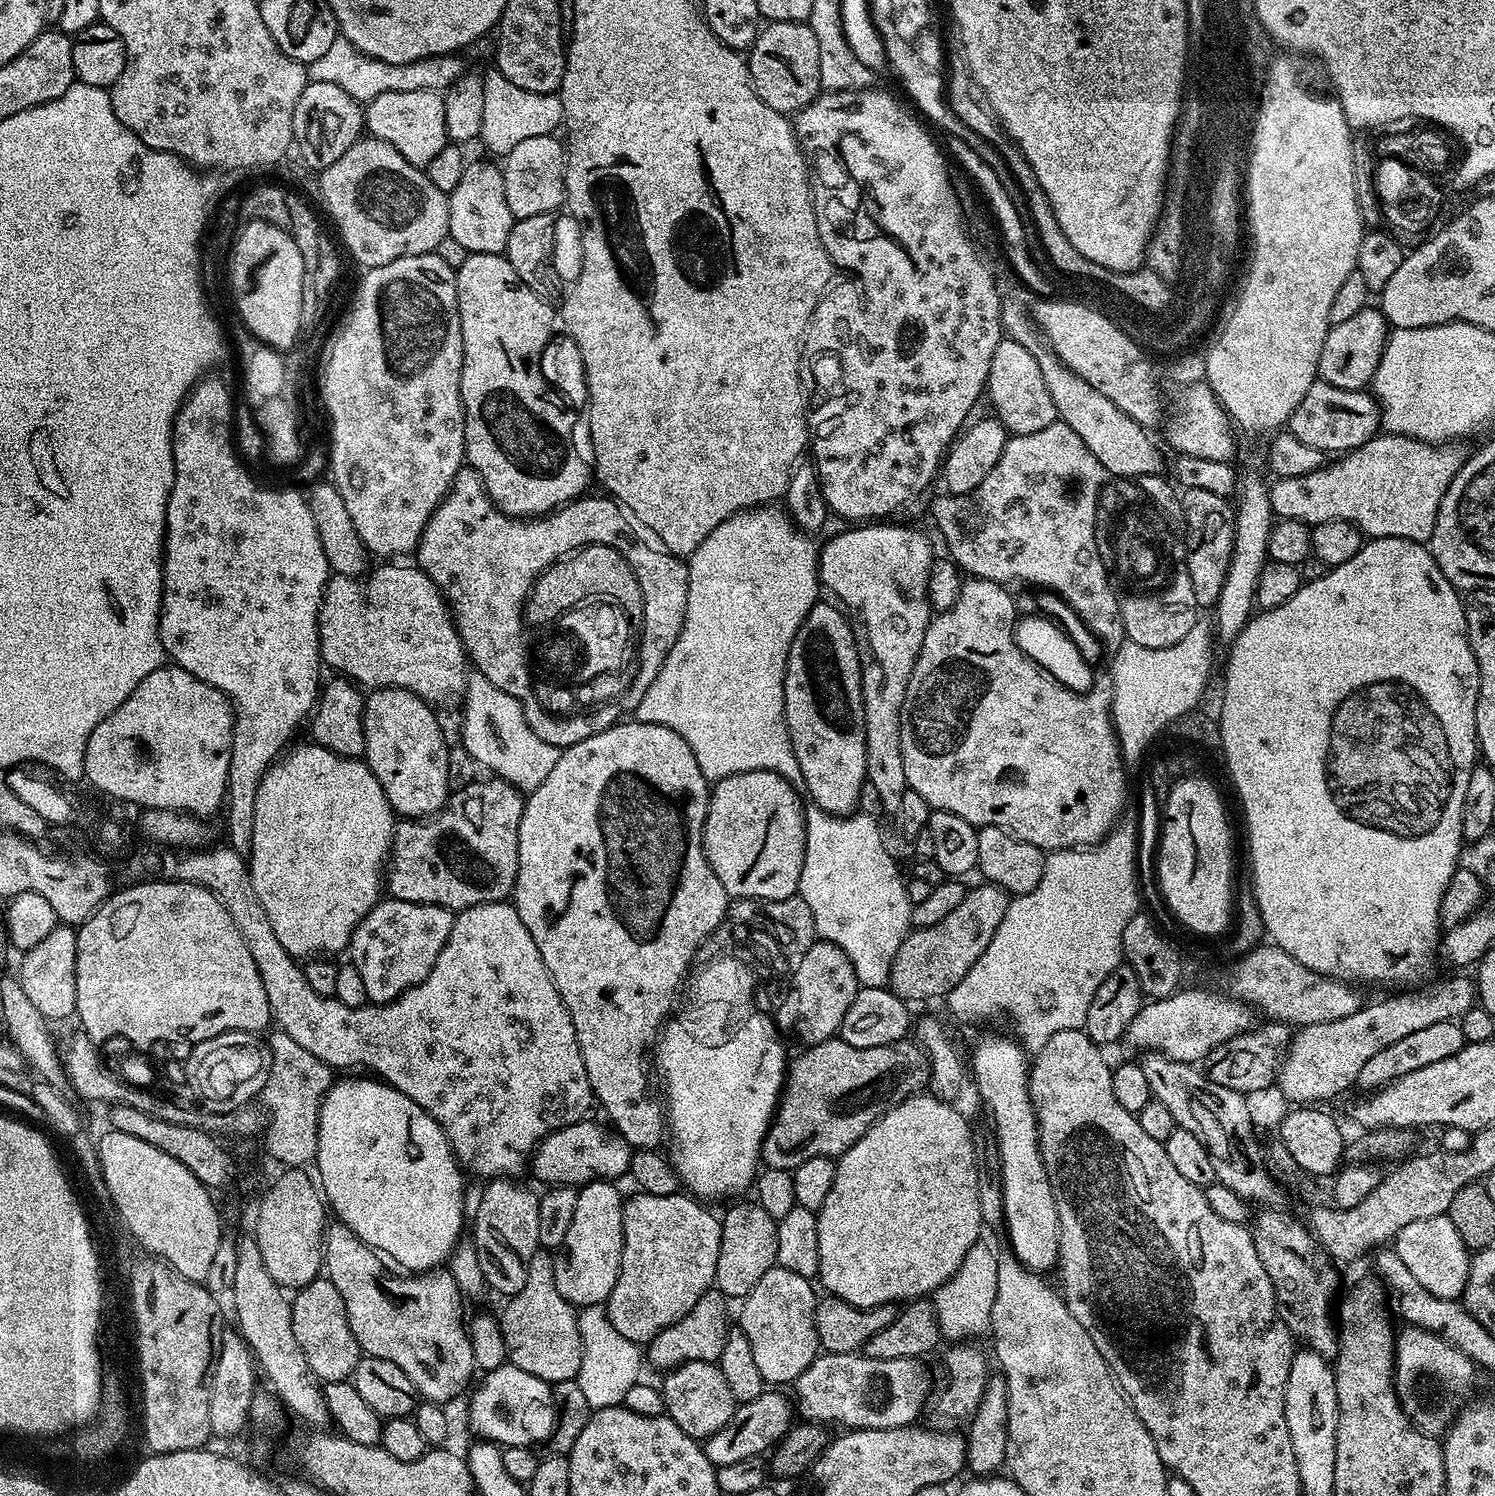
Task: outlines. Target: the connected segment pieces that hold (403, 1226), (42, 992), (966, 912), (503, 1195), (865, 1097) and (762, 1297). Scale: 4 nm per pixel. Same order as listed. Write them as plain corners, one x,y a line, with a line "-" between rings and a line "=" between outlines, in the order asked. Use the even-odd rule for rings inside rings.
379,1078
368,1079
372,1080
337,1079
324,1093
318,1122
315,1175
331,1215
333,1212
339,1223
350,1226
362,1242
375,1248
393,1265
401,1264
404,1267
401,1269
412,1274
431,1272
447,1261
462,1238
460,1231
466,1223
466,1172
456,1161
442,1126
438,1126
418,1102
406,1098
406,1094
=
58,926
38,942
31,950
19,958
18,979
22,991
30,997
30,1002
42,1014
45,1020
55,1022
75,1017
78,1002
78,978
76,977
76,955
78,942
77,929
72,926
=
980,882
977,888
969,887
962,902
958,902
958,907
950,910
942,922
909,931
902,946
898,946
898,954
894,954
892,959
887,987
906,1002
932,1000
935,996
947,997
952,989
960,987
962,978
966,978
978,958
982,958
986,946
990,946
996,937
1009,903
1008,893
996,884
=
492,1178
483,1185
482,1202
478,1206
478,1214
474,1218
476,1224
470,1228
471,1239
476,1241
478,1262
482,1262
482,1274
485,1285
496,1292
501,1292
504,1298
511,1298
515,1292
526,1286
526,1270
530,1258
540,1248
538,1242
538,1202
539,1195
528,1188
523,1188
520,1182
512,1178
=
833,1038
803,1051
788,1065
780,1103
760,1148
763,1163
770,1168
791,1170
802,1166
806,1158
839,1158
870,1130
875,1120
928,1084
928,1056
919,1044
907,1039
886,1046
859,1048
=
775,1266
766,1271
758,1284
750,1290
740,1308
740,1322
738,1328
744,1332
747,1342
750,1342
751,1353
754,1354
755,1365
764,1379
765,1385
784,1386
791,1385
814,1362
821,1351
819,1336
815,1328
815,1309
818,1299
817,1289
812,1289
813,1281
802,1274
794,1274
794,1270

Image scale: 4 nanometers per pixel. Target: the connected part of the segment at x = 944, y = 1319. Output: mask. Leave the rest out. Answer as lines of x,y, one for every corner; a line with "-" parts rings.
978,1242
968,1251
962,1266
956,1273
936,1289
934,1303
936,1317
940,1327
940,1335
948,1342
968,1342
972,1336
980,1336
991,1329
990,1306
994,1306
994,1294
998,1294
998,1262
997,1253
991,1252

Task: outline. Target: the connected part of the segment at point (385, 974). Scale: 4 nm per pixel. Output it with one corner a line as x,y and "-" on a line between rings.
384,898
373,906
370,914
366,914
366,918
362,918
362,922
358,922
346,949
347,955
352,955
349,956
350,963
358,970
358,975
366,986
369,1001
374,1004
389,1004
406,990
410,990
416,984
421,984
426,978
426,974
430,974
434,962
438,962
438,954
442,954
442,946
446,946
446,942
450,938
453,919
453,913
449,912
447,908
433,904

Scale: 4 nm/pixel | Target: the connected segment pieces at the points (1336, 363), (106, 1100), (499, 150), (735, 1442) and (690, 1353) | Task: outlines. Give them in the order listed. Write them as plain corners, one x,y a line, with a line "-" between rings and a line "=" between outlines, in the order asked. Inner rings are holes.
1369,306
1358,310
1358,314
1353,314
1346,322
1338,322
1331,325
1326,334
1326,342
1322,342
1322,354
1318,358
1319,379
1325,380
1330,386
1338,386
1342,390
1359,392
1367,389
1374,378
1380,355
1386,346
1389,335
1390,325
1388,319
1383,316
1379,307
1376,306
=
76,1030
76,1033
65,1044
62,1044
64,1069
68,1075
68,1082
73,1093
76,1091
84,1100
97,1100
100,1104
108,1104
107,1106
118,1104
134,1106
134,1110
142,1110
142,1114
162,1118
162,1122
174,1122
175,1124
194,1126
195,1128
201,1127
202,1120
200,1120
200,1116
202,1117
202,1112
199,1107
191,1106
192,1108
187,1108
186,1105
179,1104
176,1100
163,1100
158,1093
152,1092
151,1087
139,1088
130,1082
126,1082
109,1065
107,1068
100,1061
100,1052
101,1049
80,1030
=
492,70
484,76
486,103
482,113
482,130
479,139
493,152
496,158
507,156
514,146
526,142
526,138
551,136
564,122
564,107
556,92
535,92
522,90
522,86
514,86
510,78
=
765,1390
753,1401
741,1403
730,1418
730,1422
726,1422
722,1430
718,1430
703,1441
702,1447
706,1458
710,1458
712,1464
721,1468
730,1466
730,1462
743,1462
745,1458
764,1456
769,1450
775,1449
794,1424
793,1401
789,1397
787,1400
780,1392
783,1391
=
710,1290
706,1294
702,1294
702,1298
698,1298
694,1310
690,1310
690,1314
686,1314
686,1318
674,1322
666,1330
662,1330
662,1334
658,1334
647,1344
647,1363
649,1360
656,1368
671,1370
686,1362
719,1361
730,1331
728,1305
730,1305
729,1301
723,1293
717,1290

